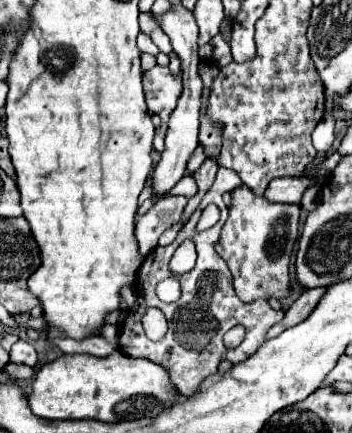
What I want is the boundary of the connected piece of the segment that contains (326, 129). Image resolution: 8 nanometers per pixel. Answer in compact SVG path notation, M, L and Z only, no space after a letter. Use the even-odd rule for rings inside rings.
M325 113L313 131L313 145L317 151L323 151L323 153L329 151L329 141L331 141L329 137L333 135L333 129L335 129L335 119L331 113Z

